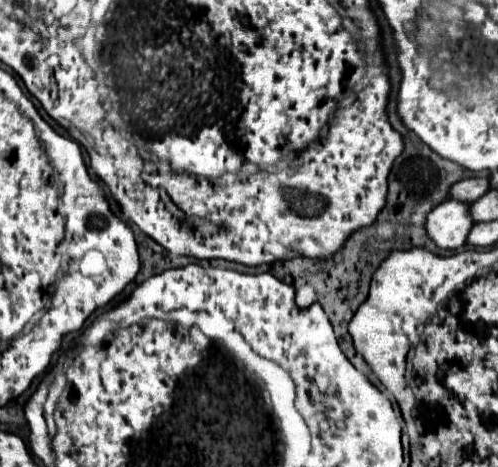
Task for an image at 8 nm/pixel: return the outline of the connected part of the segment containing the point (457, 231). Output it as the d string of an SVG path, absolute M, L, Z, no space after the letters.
M447 199L437 205L425 221L427 237L445 251L459 249L465 245L465 235L469 233L469 207L467 203L455 203L455 199Z

